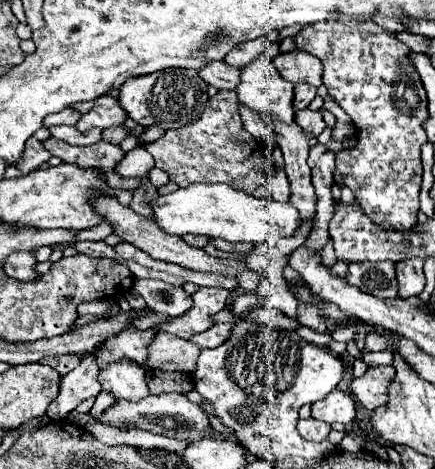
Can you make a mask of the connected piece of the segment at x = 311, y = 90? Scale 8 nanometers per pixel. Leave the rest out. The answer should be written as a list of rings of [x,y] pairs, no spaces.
[[[308,83],[296,85],[294,87],[294,109],[306,109],[314,97],[316,97],[316,87]]]

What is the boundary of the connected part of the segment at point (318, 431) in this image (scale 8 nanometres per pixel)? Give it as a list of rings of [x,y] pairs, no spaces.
[[[300,419],[298,421],[298,433],[306,439],[306,441],[324,441],[330,433],[330,425],[324,421],[316,421],[316,419]]]

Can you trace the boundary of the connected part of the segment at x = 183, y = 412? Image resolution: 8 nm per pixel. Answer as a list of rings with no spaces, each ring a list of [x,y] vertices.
[[[162,393],[162,395],[150,395],[138,403],[130,401],[118,401],[114,403],[98,421],[112,425],[112,427],[136,427],[136,429],[146,429],[164,437],[180,439],[186,443],[194,443],[206,437],[206,431],[210,429],[210,419],[202,411],[198,403],[192,403],[186,395],[178,393]]]

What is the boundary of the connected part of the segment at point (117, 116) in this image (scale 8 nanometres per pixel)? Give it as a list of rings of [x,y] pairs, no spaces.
[[[102,95],[96,99],[96,105],[92,107],[92,111],[88,111],[86,115],[82,115],[82,119],[78,121],[76,129],[78,131],[88,131],[92,127],[98,129],[106,129],[106,127],[118,127],[126,121],[126,111],[120,107],[118,99],[114,99],[112,95]]]

